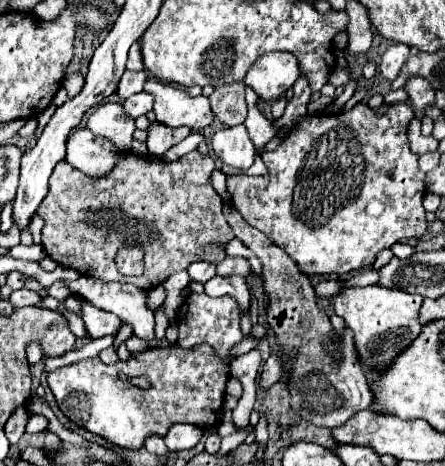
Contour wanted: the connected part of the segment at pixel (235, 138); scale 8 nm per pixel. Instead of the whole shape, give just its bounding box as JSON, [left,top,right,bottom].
[211,125,255,167]

